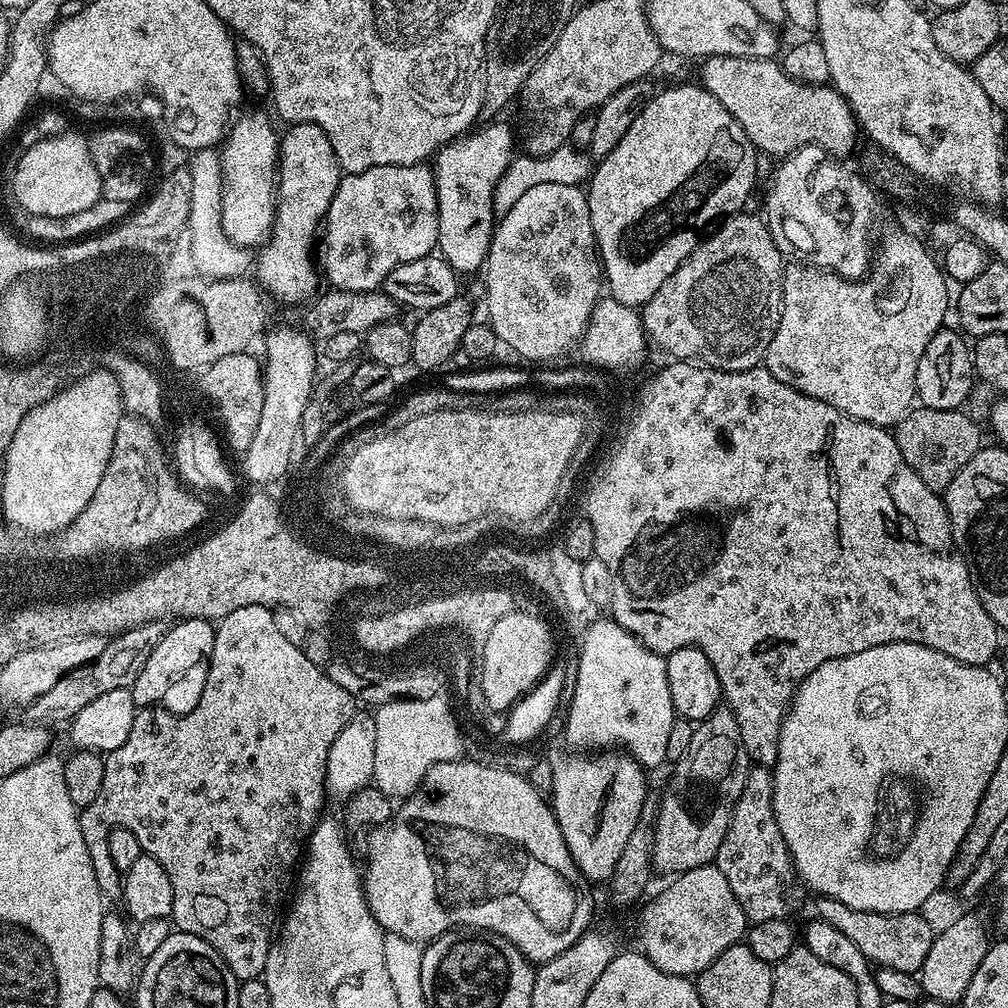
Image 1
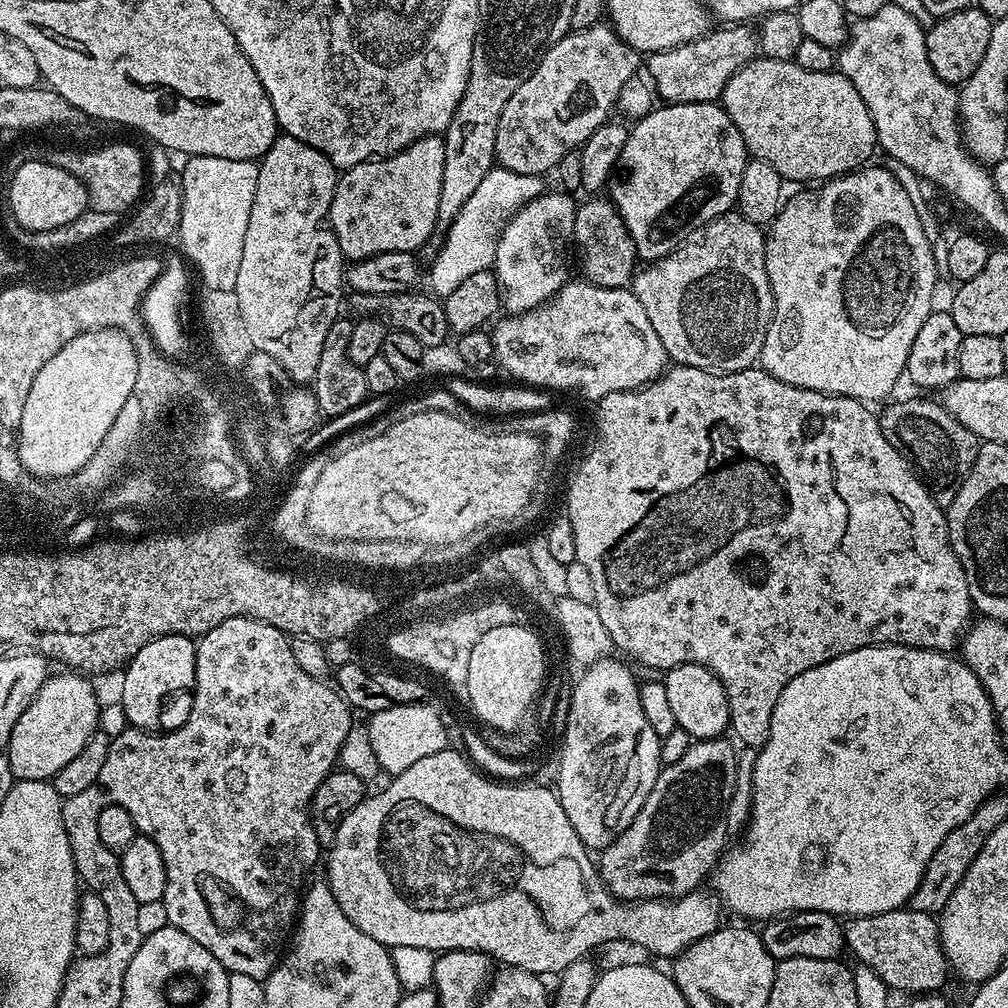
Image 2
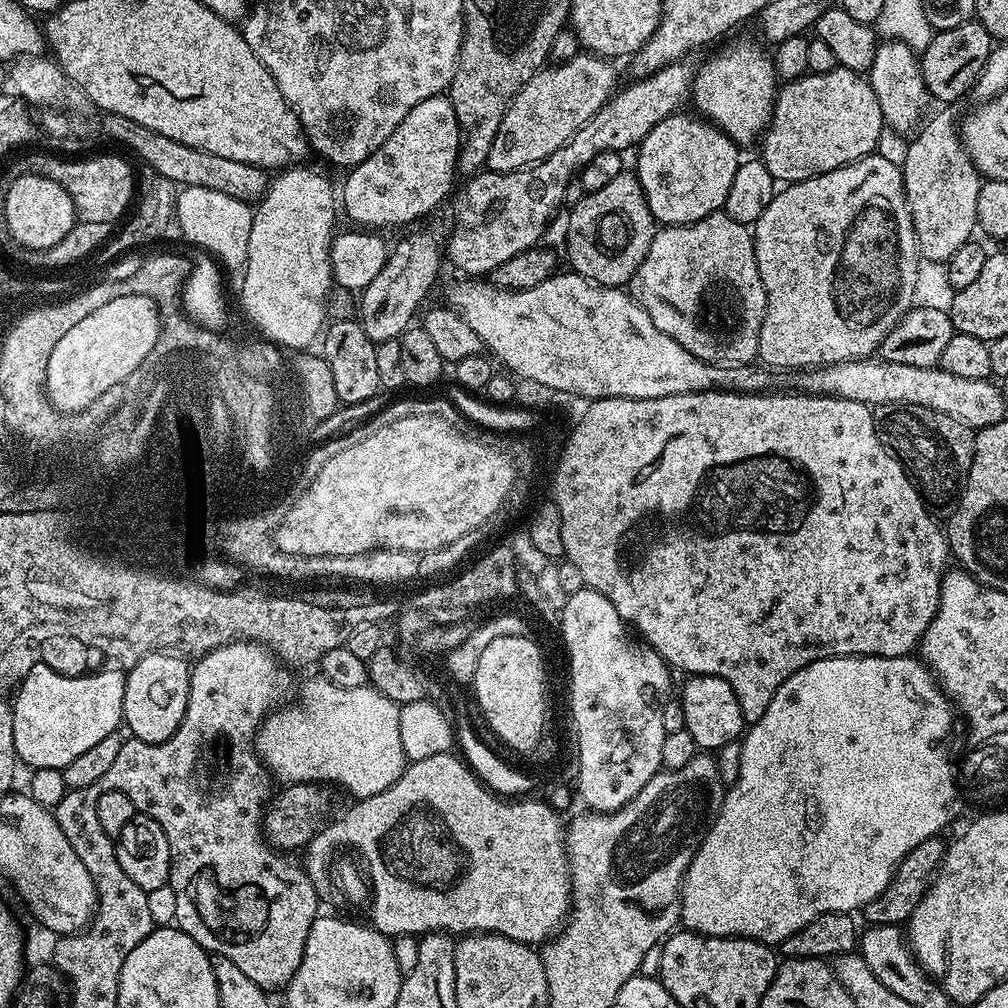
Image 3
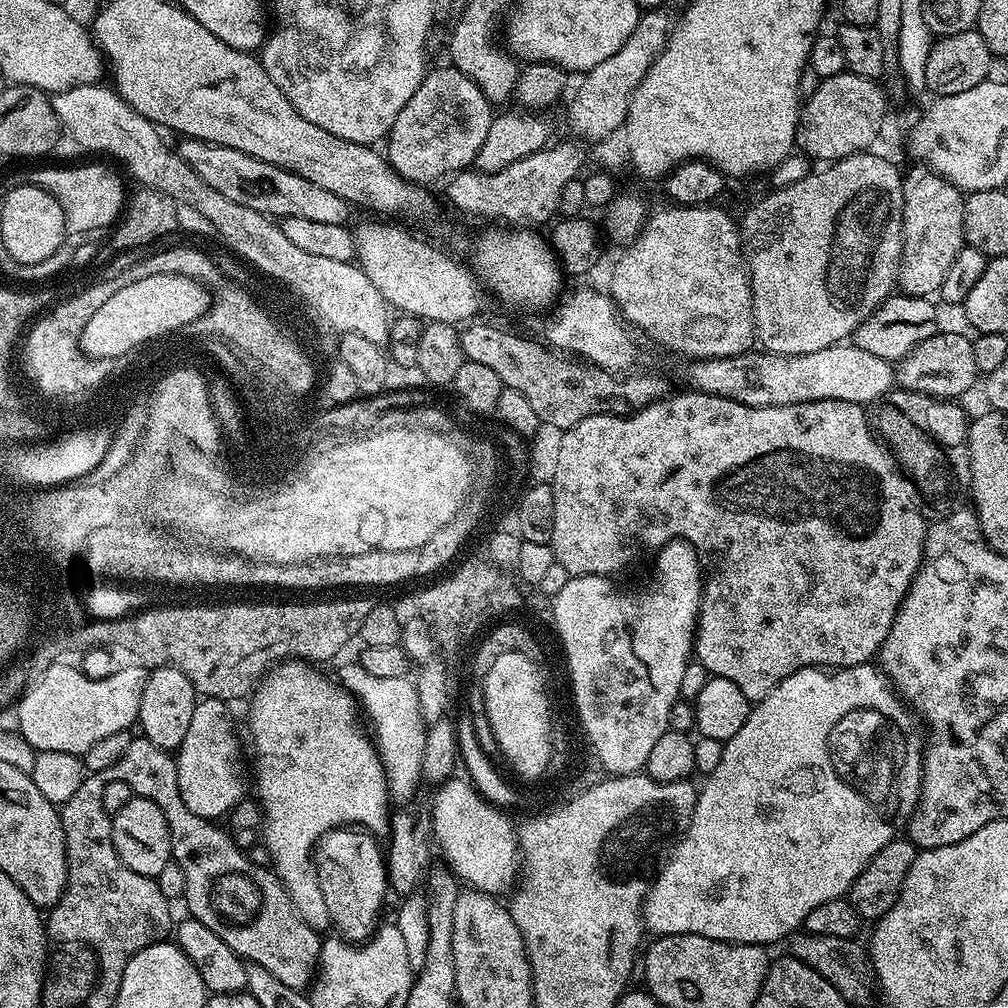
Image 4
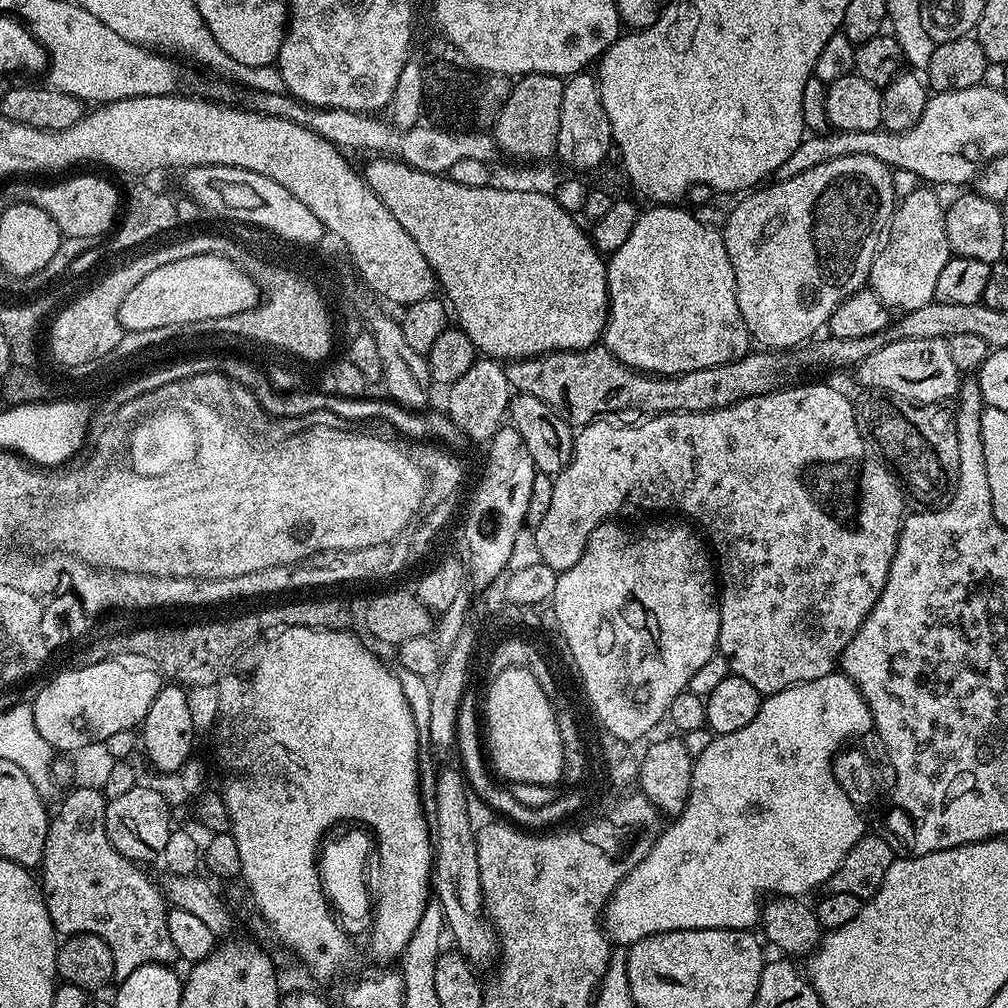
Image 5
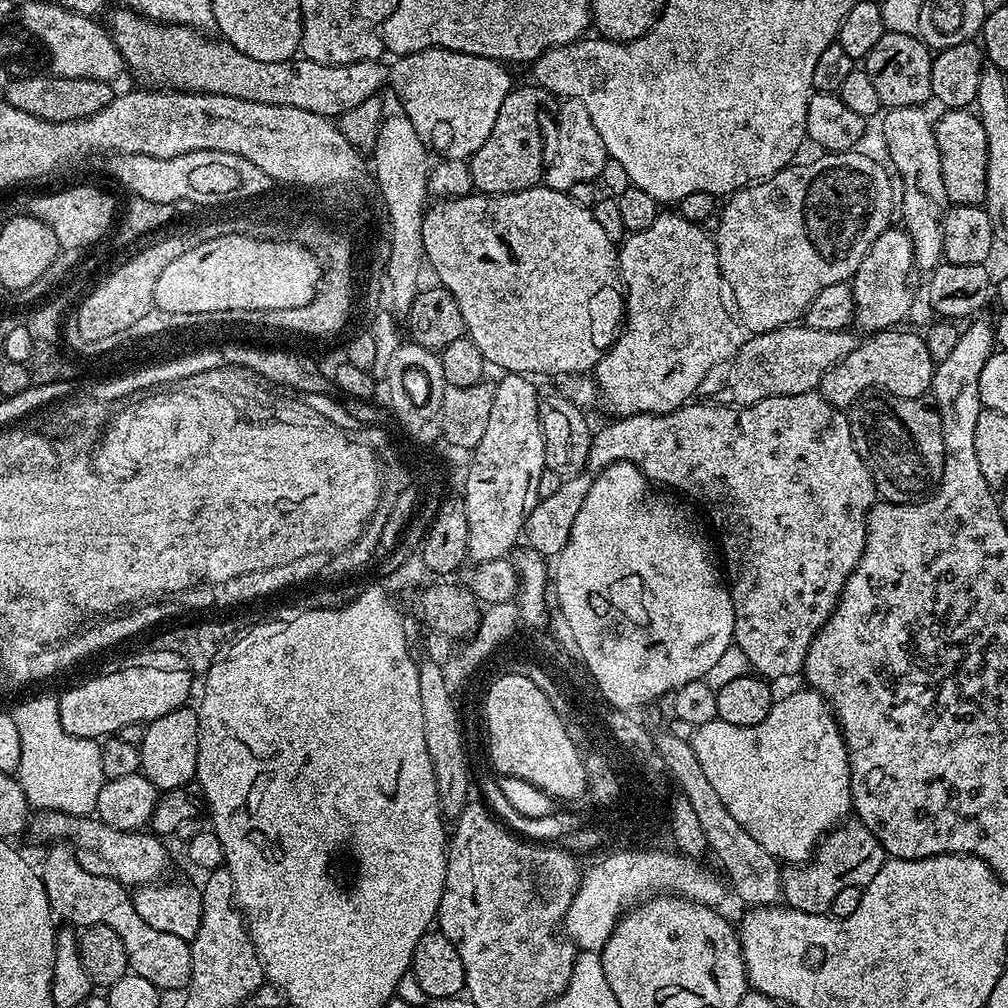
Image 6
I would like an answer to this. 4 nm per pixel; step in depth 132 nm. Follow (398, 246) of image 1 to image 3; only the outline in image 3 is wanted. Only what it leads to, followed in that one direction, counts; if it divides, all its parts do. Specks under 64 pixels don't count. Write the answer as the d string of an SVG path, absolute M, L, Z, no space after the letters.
M441 94L434 98L426 98L426 102L418 102L406 118L366 158L362 163L347 173L344 180L344 192L342 188L342 212L353 220L353 225L364 230L384 230L380 228L396 228L399 224L412 224L415 220L423 218L427 212L432 212L448 196L452 188L452 179L457 179L458 165L460 163L460 127L458 118L454 114L454 106L447 95Z

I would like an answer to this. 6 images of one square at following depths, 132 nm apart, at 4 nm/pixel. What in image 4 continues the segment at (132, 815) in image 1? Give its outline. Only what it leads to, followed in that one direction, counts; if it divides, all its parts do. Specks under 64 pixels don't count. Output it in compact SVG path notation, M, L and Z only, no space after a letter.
M133 738L130 746L126 746L126 754L122 754L122 758L118 758L118 762L110 766L110 770L100 772L100 788L106 790L106 782L115 780L126 782L133 796L146 798L162 810L170 830L172 860L182 870L182 878L186 878L182 900L183 903L188 903L187 915L202 922L202 926L214 930L214 934L218 934L218 938L222 938L222 942L226 942L230 950L239 954L241 960L262 966L262 970L270 970L270 974L274 974L274 978L278 978L278 982L286 986L307 989L318 972L321 933L311 928L297 914L288 891L284 889L284 883L277 878L271 867L264 865L263 868L262 865L255 864L248 857L249 853L245 849L237 848L229 833L223 827L219 828L219 823L199 817L186 808L185 802L179 796L178 770L173 753L154 746L149 740Z

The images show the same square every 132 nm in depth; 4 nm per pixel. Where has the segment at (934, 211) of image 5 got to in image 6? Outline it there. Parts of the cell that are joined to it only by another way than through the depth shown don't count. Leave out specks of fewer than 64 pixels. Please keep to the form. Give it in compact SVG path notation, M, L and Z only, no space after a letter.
M890 226L872 243L850 281L854 324L861 333L892 330L899 325L896 323L912 308L911 276L914 265L910 238L903 227Z

